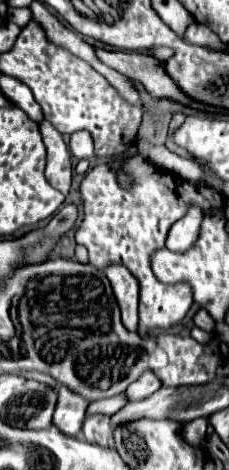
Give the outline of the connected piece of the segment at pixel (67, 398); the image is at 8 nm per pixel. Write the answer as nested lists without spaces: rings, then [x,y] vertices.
[[[62,386],[58,390],[58,404],[54,410],[56,428],[60,428],[60,432],[64,432],[68,436],[80,436],[88,404],[90,402],[84,400],[80,394]]]

